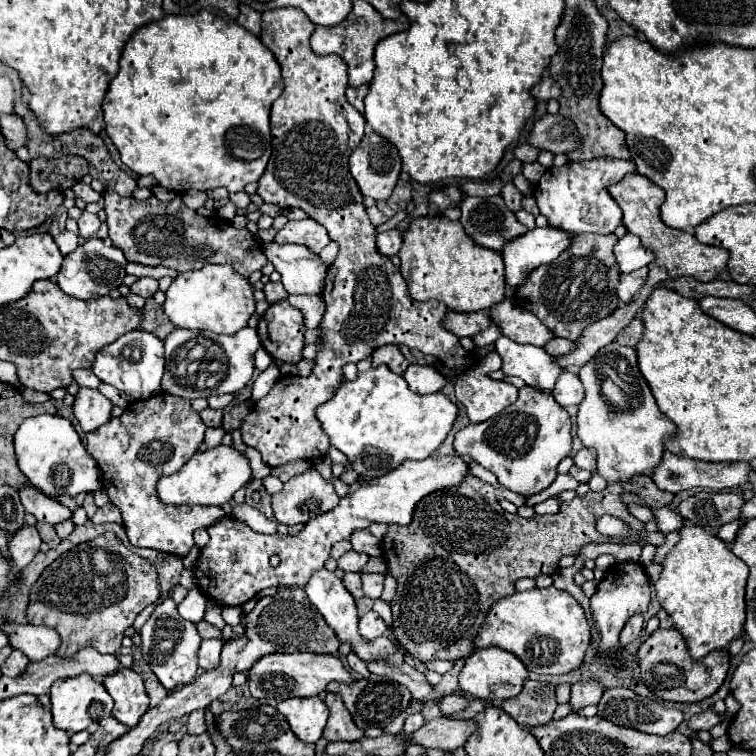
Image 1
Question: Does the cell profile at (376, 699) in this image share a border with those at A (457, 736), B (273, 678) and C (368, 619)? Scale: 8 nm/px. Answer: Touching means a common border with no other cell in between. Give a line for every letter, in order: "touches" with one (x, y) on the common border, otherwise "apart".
A: apart
B: touches (340, 682)
C: apart

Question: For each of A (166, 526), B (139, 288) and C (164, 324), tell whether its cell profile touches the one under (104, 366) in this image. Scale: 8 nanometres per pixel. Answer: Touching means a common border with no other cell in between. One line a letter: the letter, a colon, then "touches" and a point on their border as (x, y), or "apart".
A: touches (147, 398)
B: apart
C: touches (151, 333)

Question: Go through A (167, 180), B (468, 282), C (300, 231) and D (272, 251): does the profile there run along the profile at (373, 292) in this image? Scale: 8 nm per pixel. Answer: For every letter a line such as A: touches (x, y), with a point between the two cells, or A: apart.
A: touches (272, 103)
B: touches (416, 299)
C: touches (321, 225)
D: touches (324, 279)

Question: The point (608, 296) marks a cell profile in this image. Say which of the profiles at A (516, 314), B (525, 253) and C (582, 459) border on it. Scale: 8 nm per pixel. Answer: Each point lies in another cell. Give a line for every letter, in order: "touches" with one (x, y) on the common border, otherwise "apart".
A: touches (534, 315)
B: touches (547, 262)
C: apart

